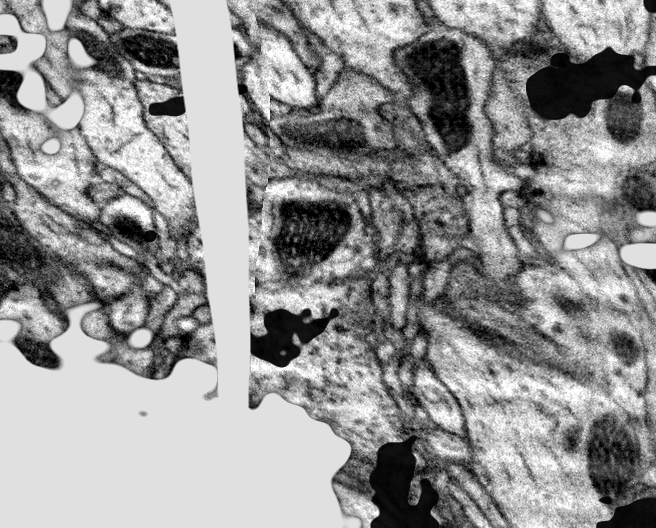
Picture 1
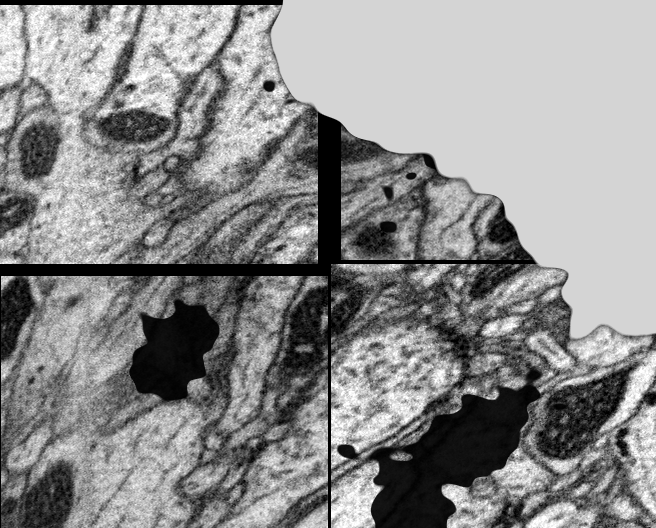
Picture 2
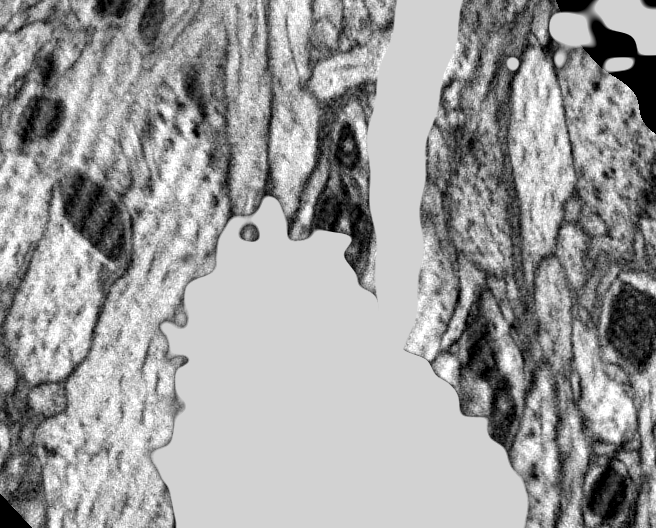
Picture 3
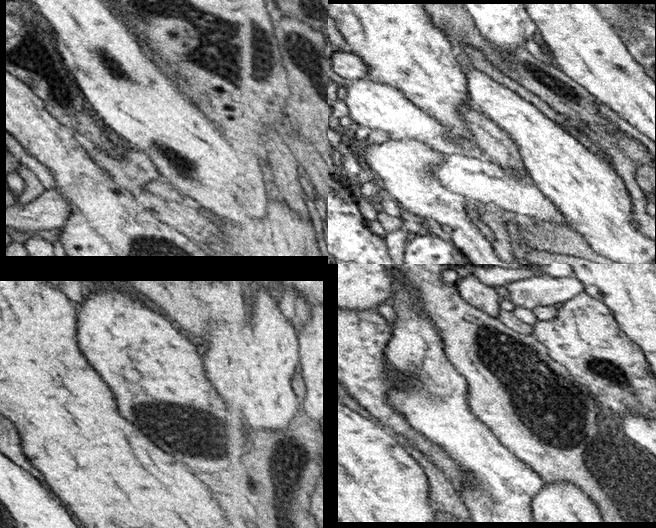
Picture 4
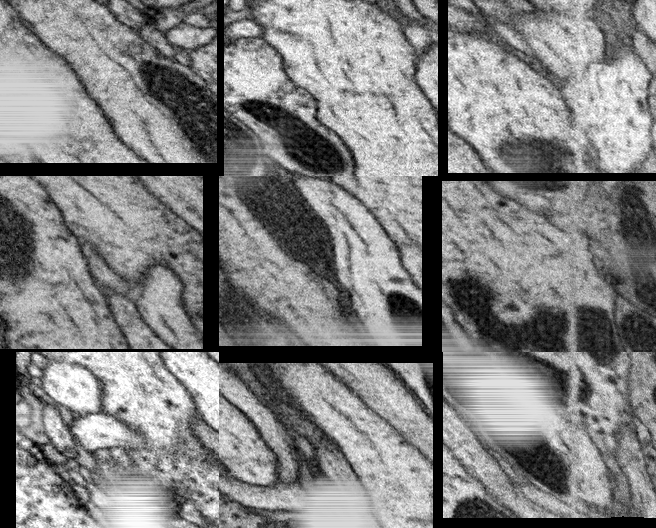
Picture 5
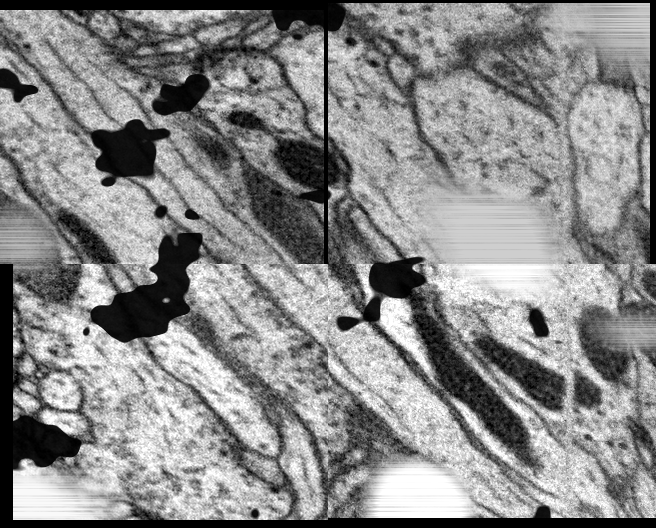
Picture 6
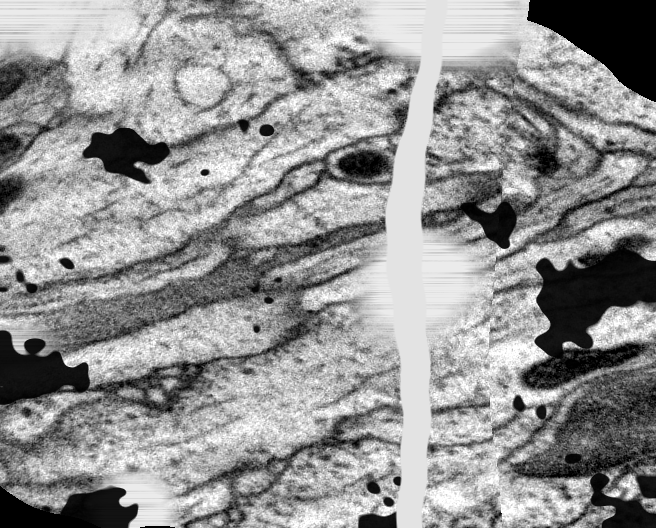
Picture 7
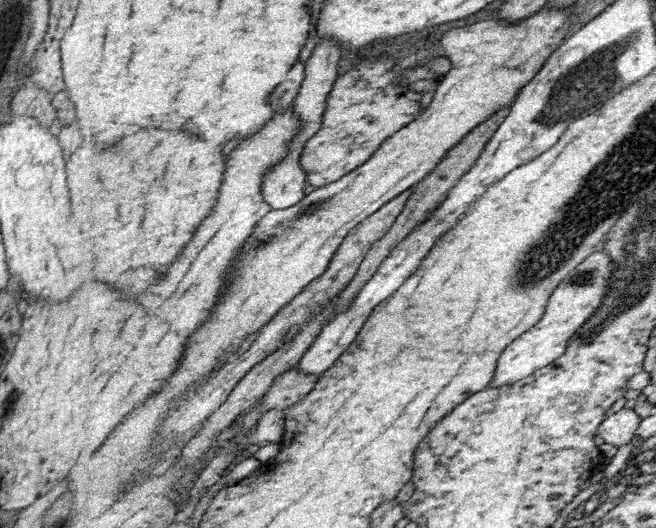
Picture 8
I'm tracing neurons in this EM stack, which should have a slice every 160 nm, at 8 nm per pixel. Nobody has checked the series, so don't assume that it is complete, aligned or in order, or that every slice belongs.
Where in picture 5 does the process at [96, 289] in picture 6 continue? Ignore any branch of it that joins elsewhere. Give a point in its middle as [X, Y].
[2, 225]

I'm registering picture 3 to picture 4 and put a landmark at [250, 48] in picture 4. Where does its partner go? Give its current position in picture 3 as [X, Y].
[182, 44]

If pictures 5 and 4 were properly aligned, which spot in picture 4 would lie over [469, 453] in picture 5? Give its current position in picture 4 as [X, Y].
[142, 190]

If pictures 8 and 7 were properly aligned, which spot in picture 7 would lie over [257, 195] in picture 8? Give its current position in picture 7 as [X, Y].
[282, 155]

